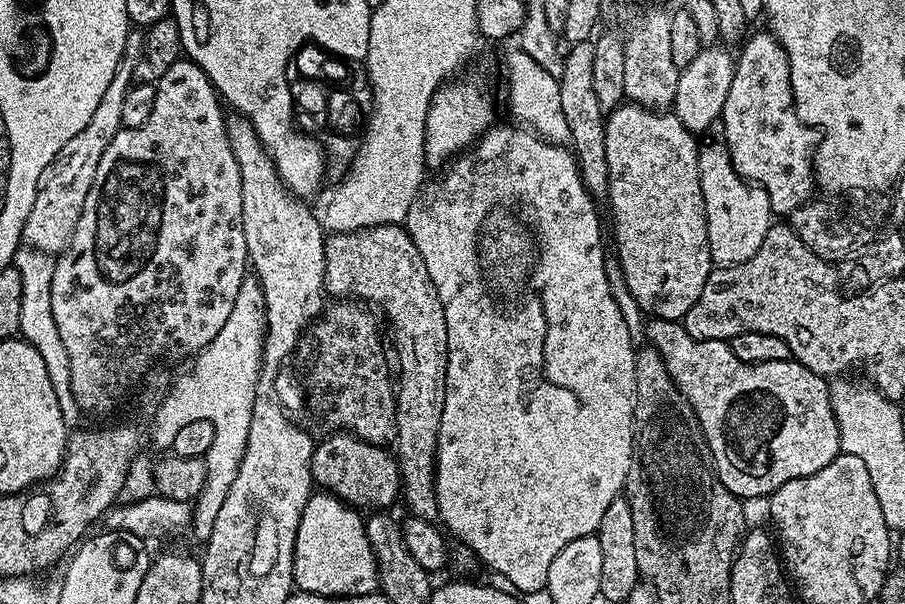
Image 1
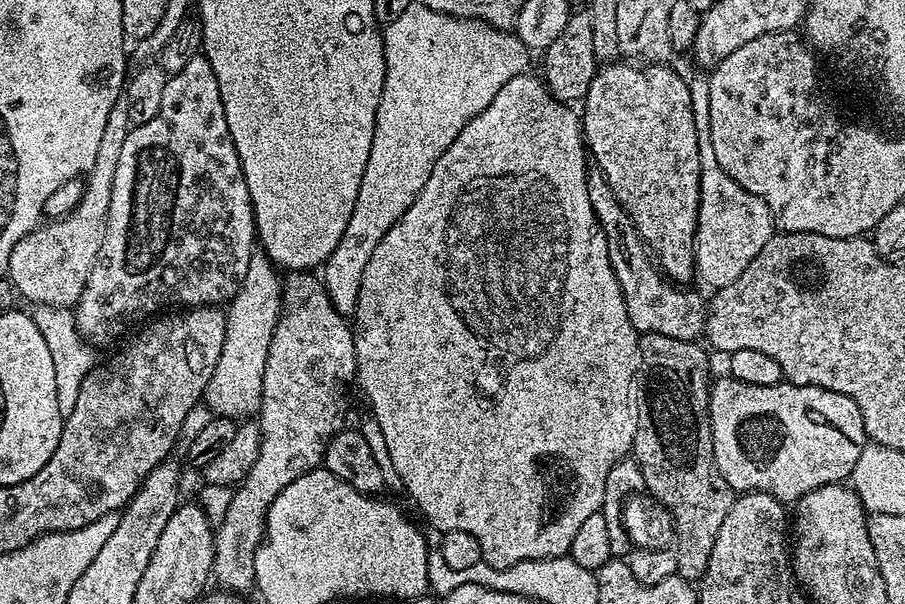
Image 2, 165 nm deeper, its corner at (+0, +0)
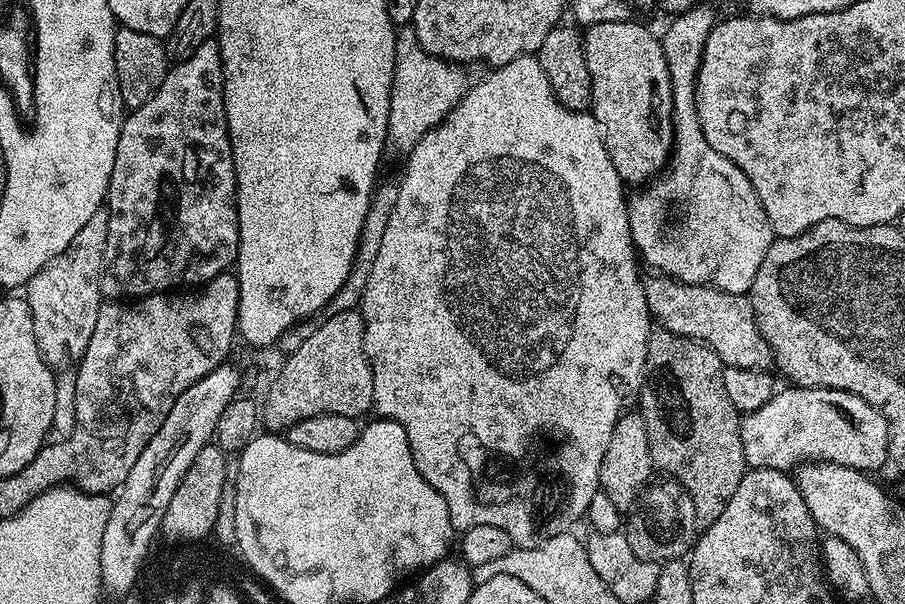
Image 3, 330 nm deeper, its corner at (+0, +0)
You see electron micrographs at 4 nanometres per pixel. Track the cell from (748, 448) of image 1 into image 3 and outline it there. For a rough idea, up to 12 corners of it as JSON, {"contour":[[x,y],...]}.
{"contour":[[781,387],[740,422],[748,468],[889,463],[888,420],[833,388]]}

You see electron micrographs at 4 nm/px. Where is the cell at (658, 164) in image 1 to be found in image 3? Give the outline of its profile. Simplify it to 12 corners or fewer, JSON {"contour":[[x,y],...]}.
{"contour":[[635,19],[583,33],[590,111],[628,186],[676,142],[661,37]]}

